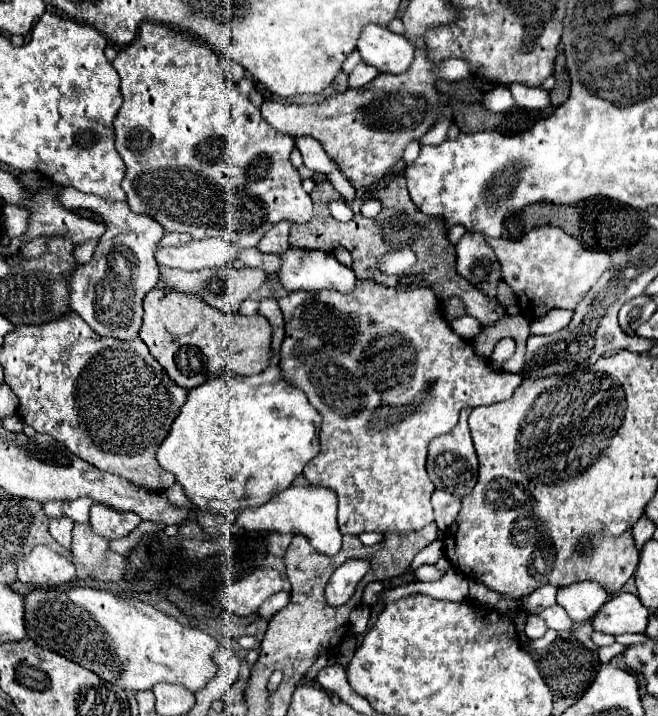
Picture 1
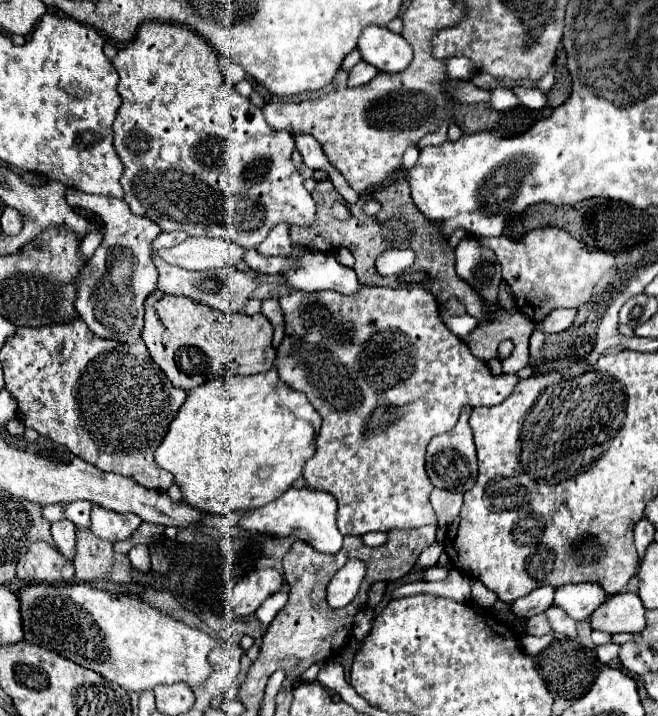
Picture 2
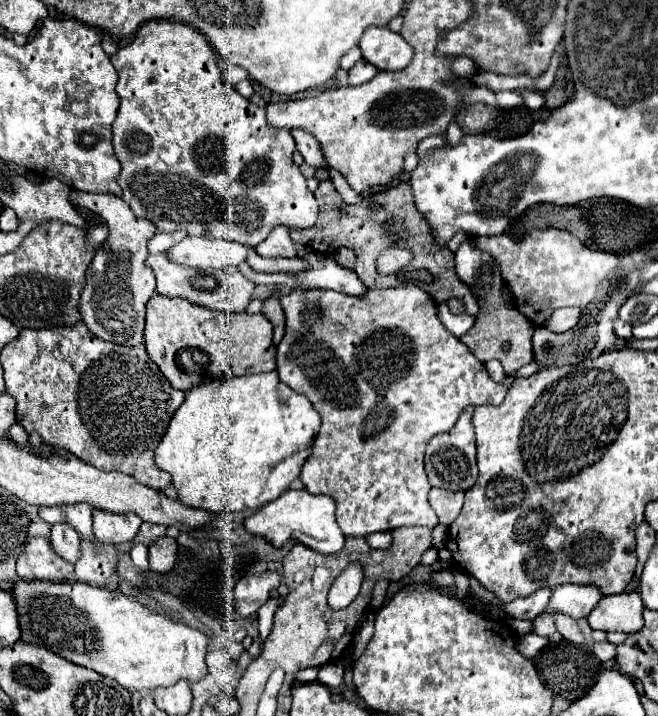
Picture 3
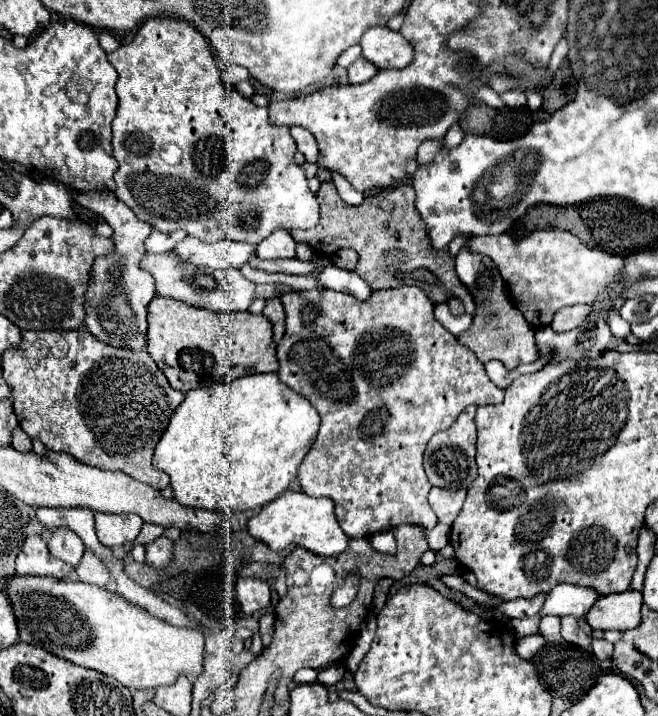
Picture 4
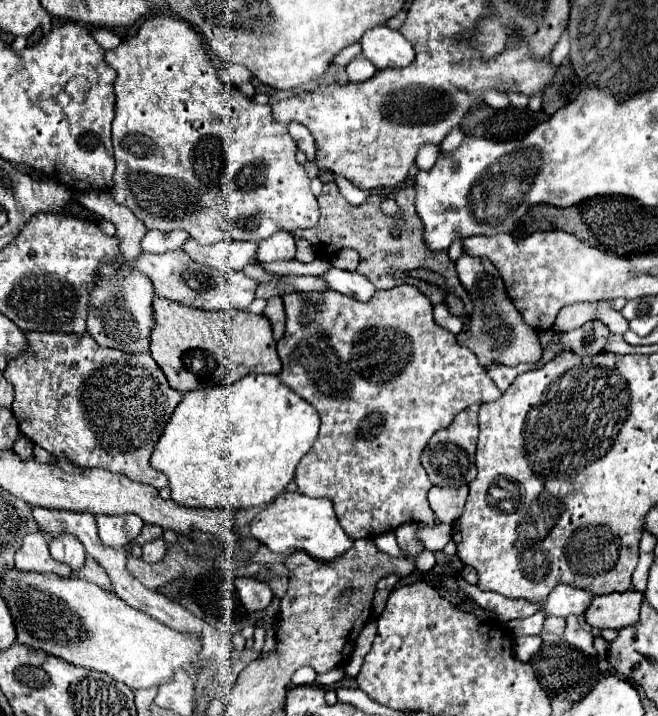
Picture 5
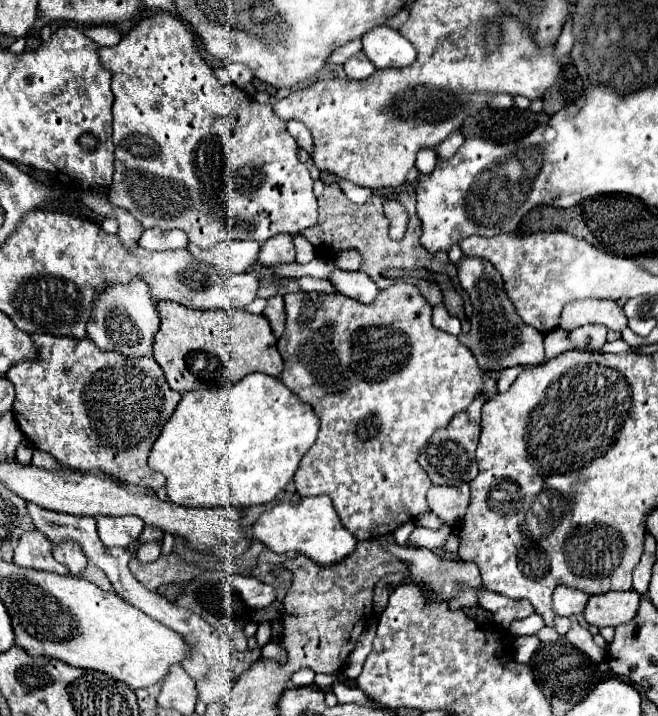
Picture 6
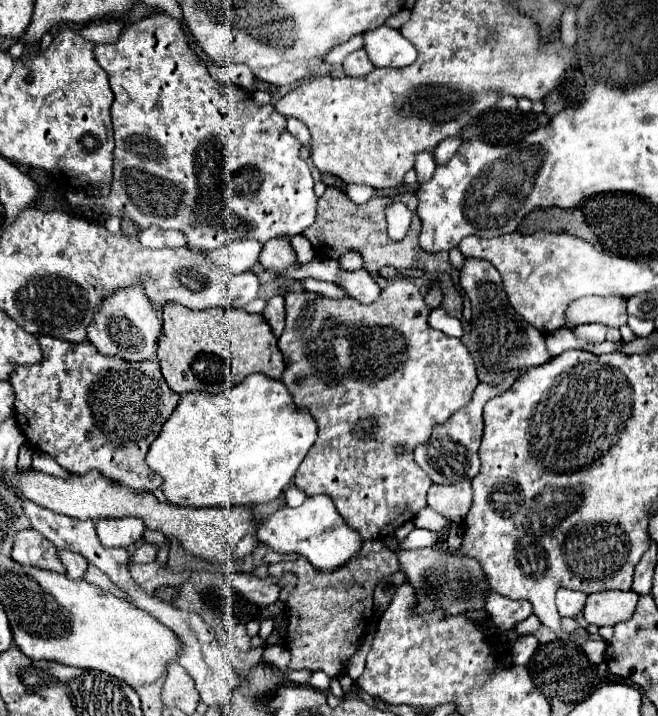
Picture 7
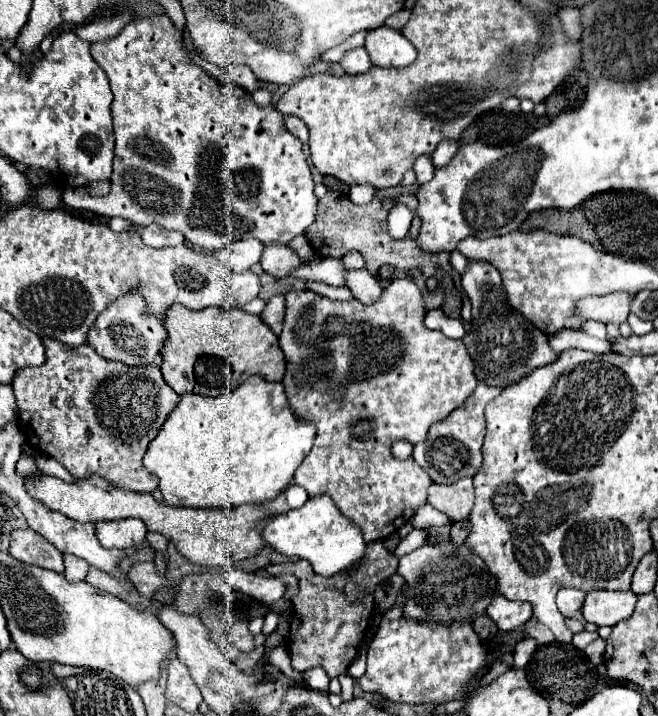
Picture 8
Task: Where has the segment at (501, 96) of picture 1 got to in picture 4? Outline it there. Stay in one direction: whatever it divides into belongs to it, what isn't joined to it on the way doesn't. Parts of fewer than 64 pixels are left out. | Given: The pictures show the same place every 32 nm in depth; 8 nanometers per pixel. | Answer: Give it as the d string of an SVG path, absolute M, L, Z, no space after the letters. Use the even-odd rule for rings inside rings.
M508 90L508 92L504 92L502 100L506 102L506 106L524 106L526 104L526 96L520 90Z

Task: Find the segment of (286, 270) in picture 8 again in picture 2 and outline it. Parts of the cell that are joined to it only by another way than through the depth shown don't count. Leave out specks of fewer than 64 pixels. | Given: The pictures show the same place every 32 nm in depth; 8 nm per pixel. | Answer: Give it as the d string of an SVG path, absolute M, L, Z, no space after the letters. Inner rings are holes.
M278 224L266 236L266 240L256 248L262 256L292 256L294 246L288 236L288 224Z

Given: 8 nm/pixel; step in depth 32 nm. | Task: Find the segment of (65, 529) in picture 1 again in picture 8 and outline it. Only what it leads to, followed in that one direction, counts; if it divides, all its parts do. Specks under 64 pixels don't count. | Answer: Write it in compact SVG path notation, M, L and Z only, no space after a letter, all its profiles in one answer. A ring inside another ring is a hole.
M64 554L64 576L68 582L82 582L90 570L88 562L86 560L80 560L78 556L72 556L72 554Z

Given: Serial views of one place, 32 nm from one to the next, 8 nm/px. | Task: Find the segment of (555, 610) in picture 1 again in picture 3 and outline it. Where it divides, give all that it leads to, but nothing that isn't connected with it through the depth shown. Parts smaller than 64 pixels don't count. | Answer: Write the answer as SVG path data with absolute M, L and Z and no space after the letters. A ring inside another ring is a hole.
M552 614L552 616L556 620L556 626L558 626L560 634L564 634L574 644L586 644L586 640L584 640L582 632L578 630L576 620L572 616L564 616L564 614Z

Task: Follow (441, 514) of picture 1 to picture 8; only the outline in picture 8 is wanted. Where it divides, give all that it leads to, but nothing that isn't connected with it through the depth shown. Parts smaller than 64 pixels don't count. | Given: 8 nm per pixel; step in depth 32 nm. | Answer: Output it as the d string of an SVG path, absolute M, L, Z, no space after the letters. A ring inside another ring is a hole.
M472 478L458 480L456 484L432 484L428 490L428 502L444 512L450 522L460 522L470 516L474 504Z

